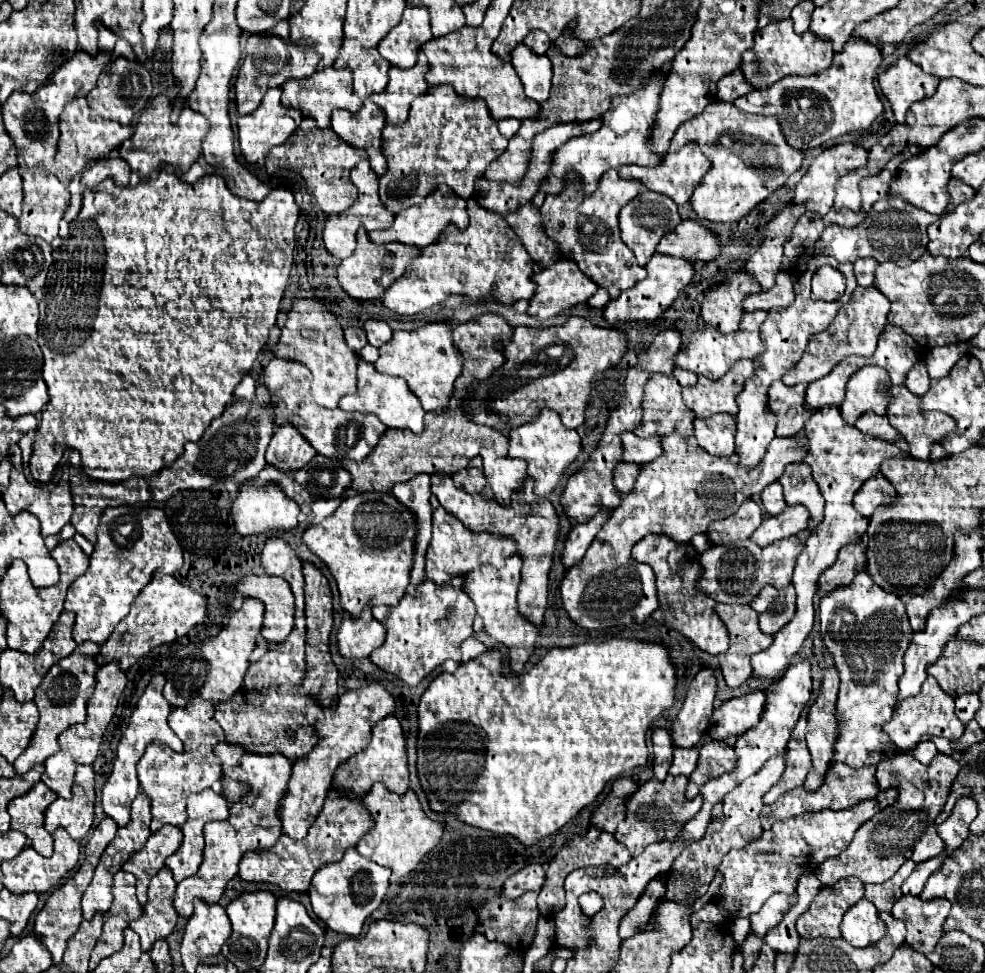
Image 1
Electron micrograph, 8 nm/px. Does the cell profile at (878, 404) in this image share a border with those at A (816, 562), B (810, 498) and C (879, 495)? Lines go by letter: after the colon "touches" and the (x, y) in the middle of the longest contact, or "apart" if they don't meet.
A: touches (843, 418)
B: apart
C: apart

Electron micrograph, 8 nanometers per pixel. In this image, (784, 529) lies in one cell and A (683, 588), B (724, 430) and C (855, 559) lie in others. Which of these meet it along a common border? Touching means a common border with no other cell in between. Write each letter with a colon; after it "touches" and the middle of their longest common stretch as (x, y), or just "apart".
A: apart
B: apart
C: apart

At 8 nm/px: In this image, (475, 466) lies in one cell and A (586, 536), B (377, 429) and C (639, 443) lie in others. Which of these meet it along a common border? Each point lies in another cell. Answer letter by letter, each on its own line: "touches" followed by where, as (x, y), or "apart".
A: apart
B: apart
C: apart

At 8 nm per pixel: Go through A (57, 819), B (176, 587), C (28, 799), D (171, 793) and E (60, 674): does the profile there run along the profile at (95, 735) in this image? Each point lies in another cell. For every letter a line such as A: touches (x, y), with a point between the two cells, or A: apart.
A: touches (73, 781)
B: touches (117, 663)
C: touches (49, 788)
D: apart
E: touches (70, 727)

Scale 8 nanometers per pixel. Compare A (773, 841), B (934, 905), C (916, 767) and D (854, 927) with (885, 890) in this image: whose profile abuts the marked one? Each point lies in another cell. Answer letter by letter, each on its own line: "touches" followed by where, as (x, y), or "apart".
A: apart
B: touches (895, 902)
C: touches (895, 872)
D: touches (871, 903)

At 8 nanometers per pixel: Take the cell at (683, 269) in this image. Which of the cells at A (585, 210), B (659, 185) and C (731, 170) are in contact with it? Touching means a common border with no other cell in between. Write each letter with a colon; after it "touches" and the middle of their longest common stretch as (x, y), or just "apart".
A: touches (632, 285)
B: apart
C: apart

